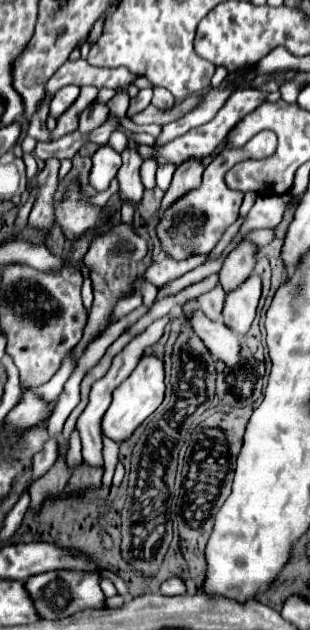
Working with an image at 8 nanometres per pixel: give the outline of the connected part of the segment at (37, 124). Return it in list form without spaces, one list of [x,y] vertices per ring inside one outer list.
[[[49,98],[43,100],[43,104],[39,106],[39,112],[35,112],[35,116],[33,116],[31,122],[29,122],[27,134],[29,134],[31,138],[35,138],[37,142],[51,142],[51,134],[49,134],[49,130],[47,130],[47,126],[45,126],[45,120],[47,120],[47,116],[49,116],[47,104],[49,104]]]

